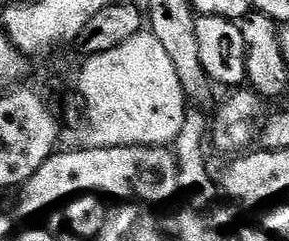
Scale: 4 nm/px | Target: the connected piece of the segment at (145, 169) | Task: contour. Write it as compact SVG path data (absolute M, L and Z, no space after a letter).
M86 146L75 148L76 150L64 150L48 157L46 164L30 176L23 186L19 187L20 199L16 202L17 219L32 218L51 206L59 207L69 198L76 198L79 194L99 194L105 199L120 198L116 200L131 200L137 204L152 204L148 202L168 202L175 194L178 194L178 164L175 153L168 146L107 146L106 148L94 148Z

